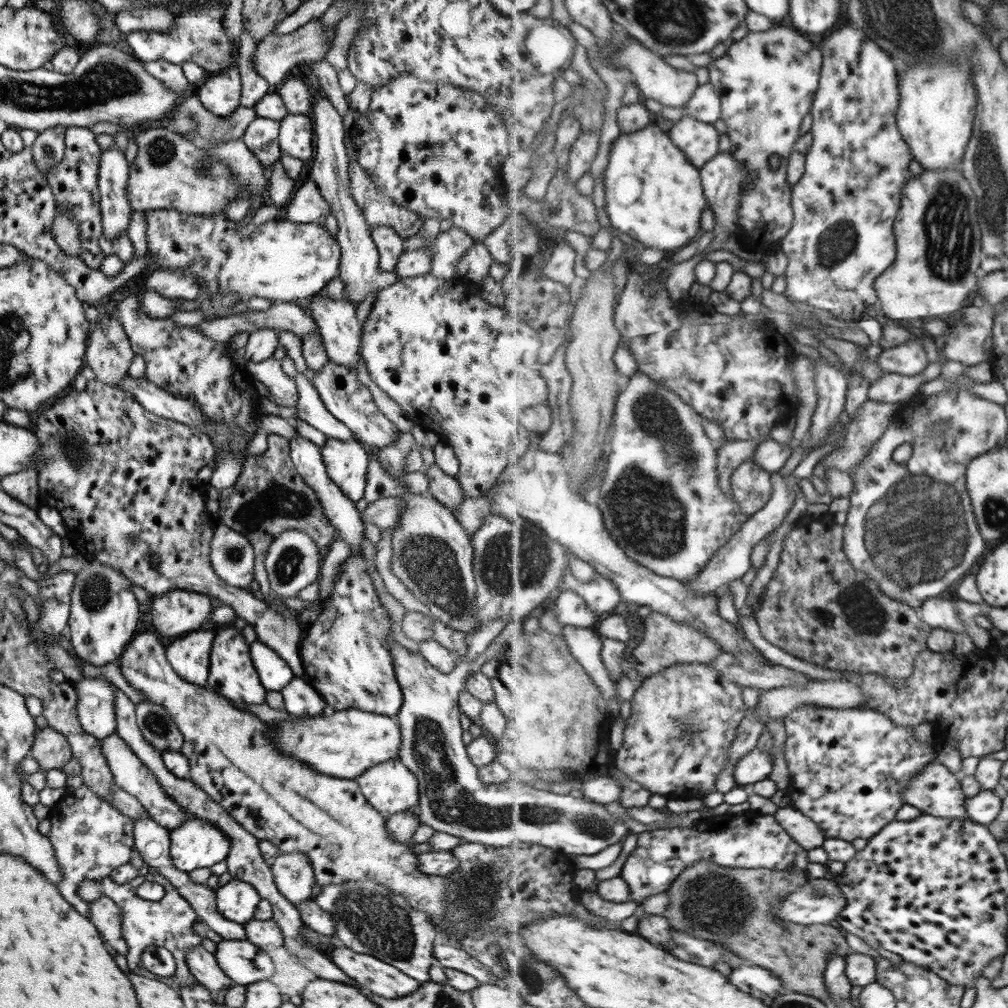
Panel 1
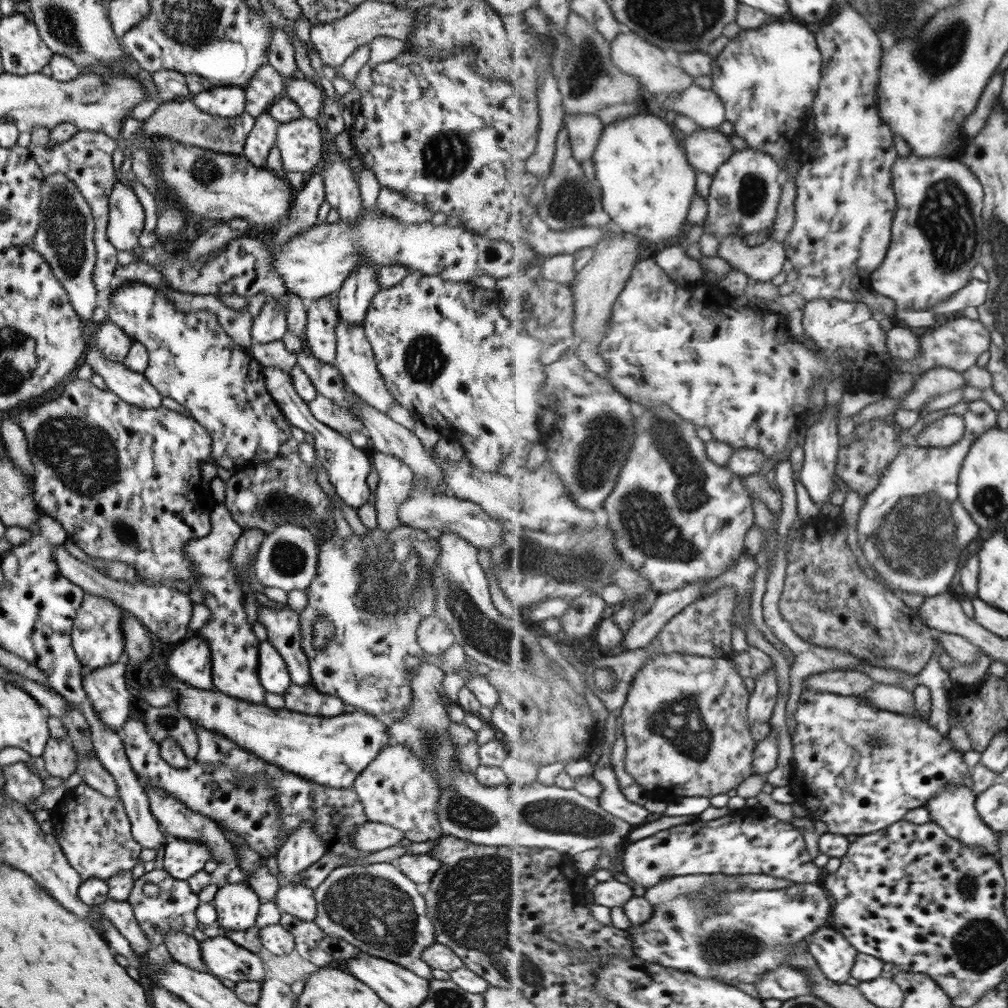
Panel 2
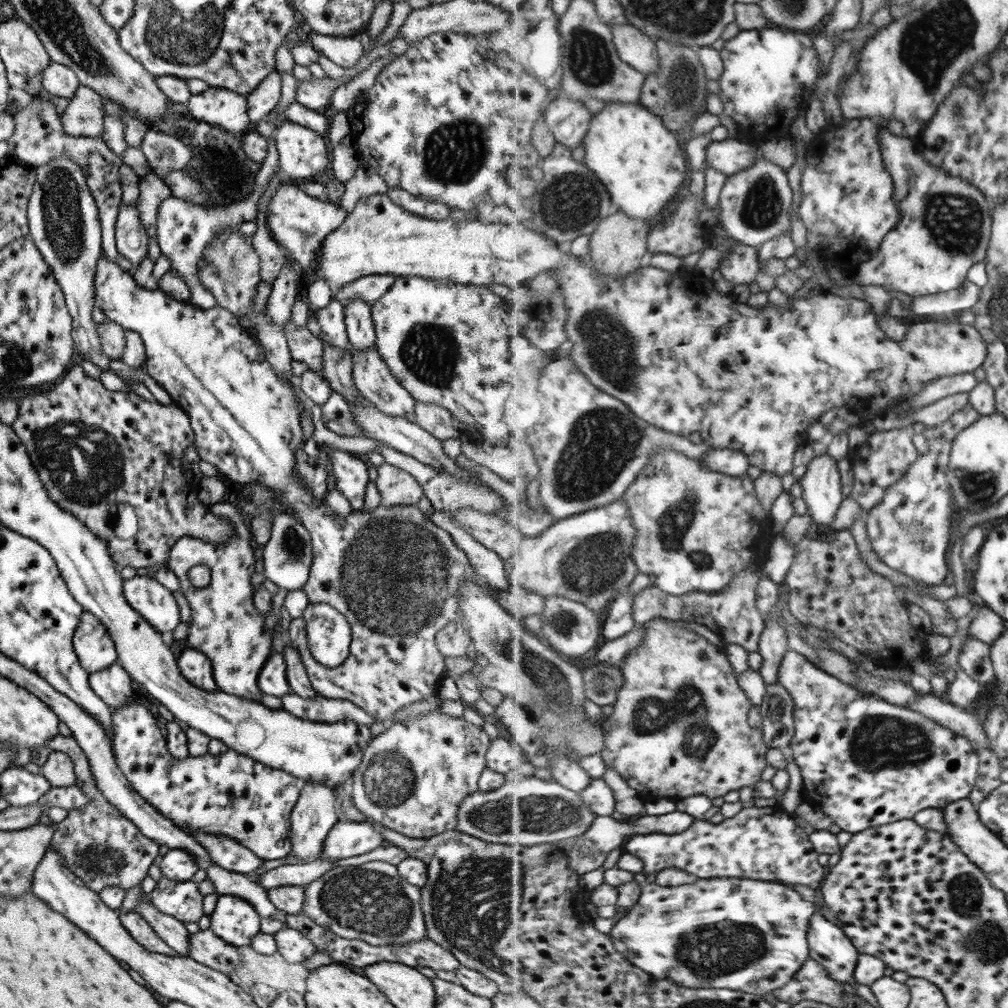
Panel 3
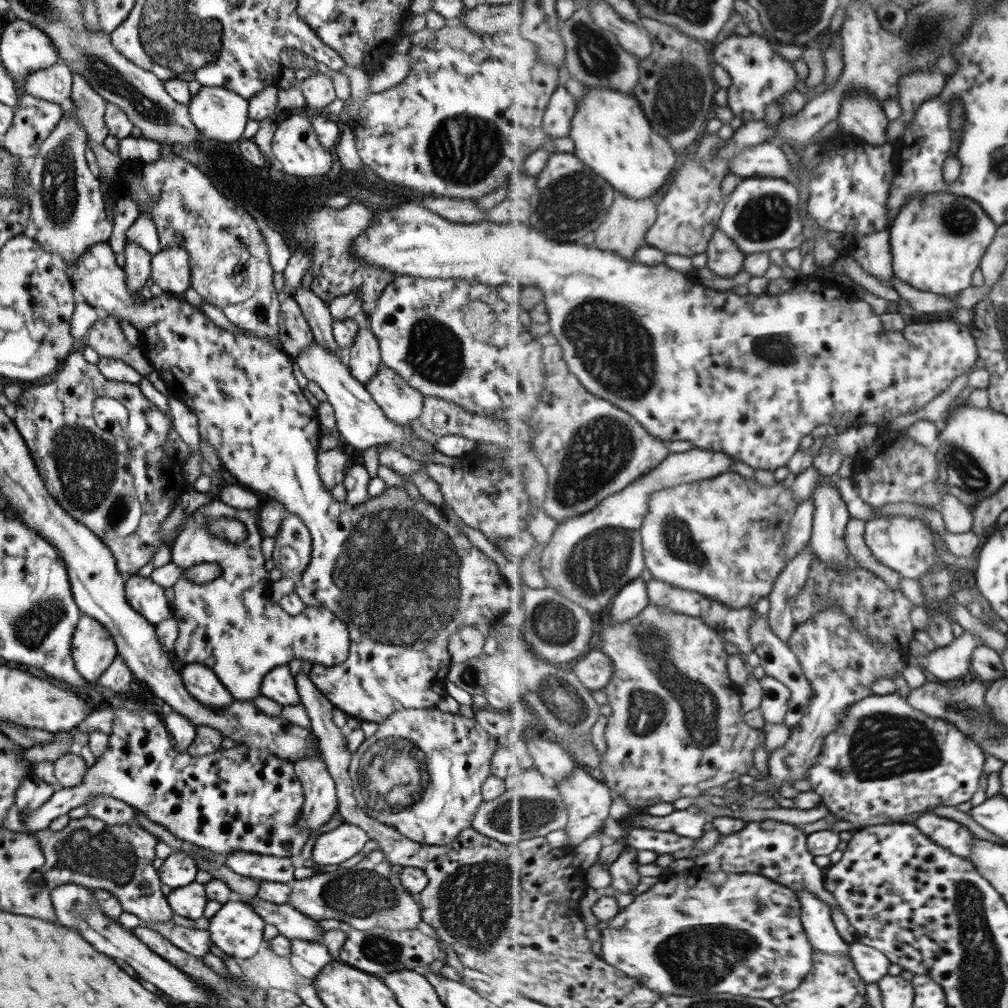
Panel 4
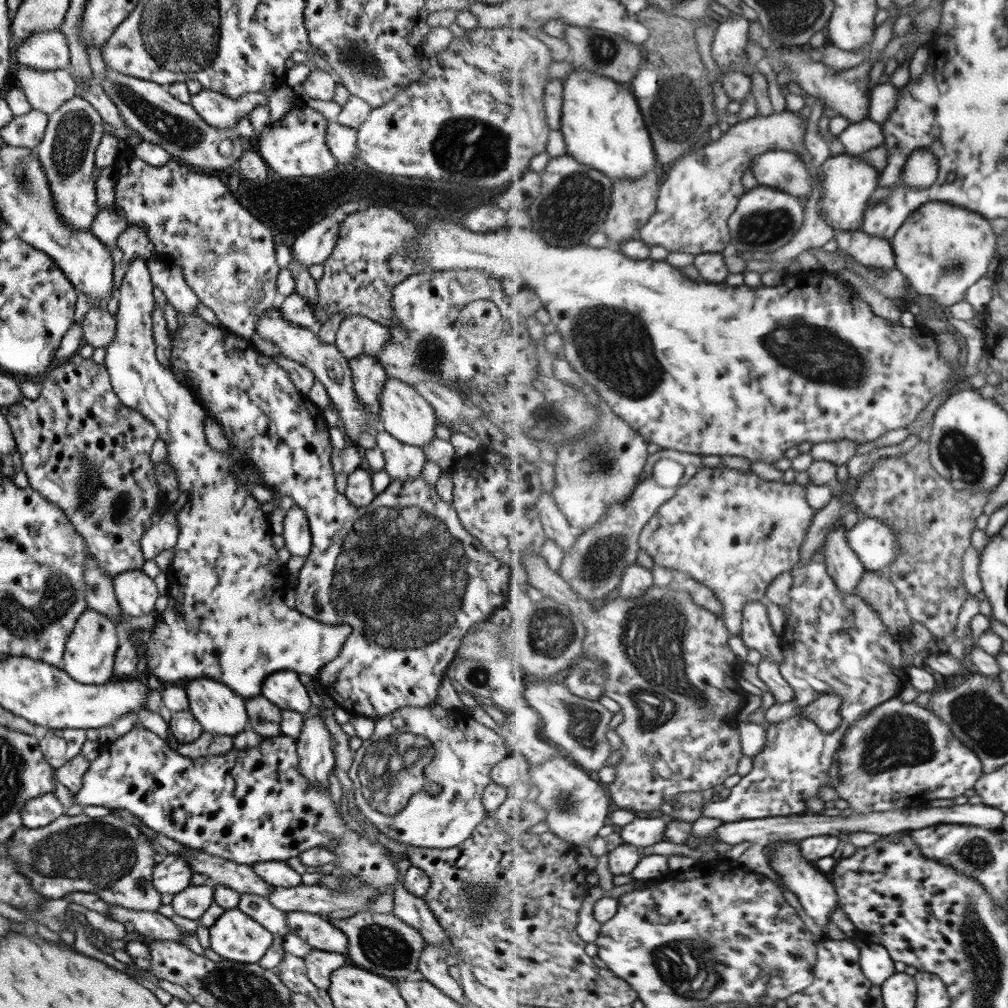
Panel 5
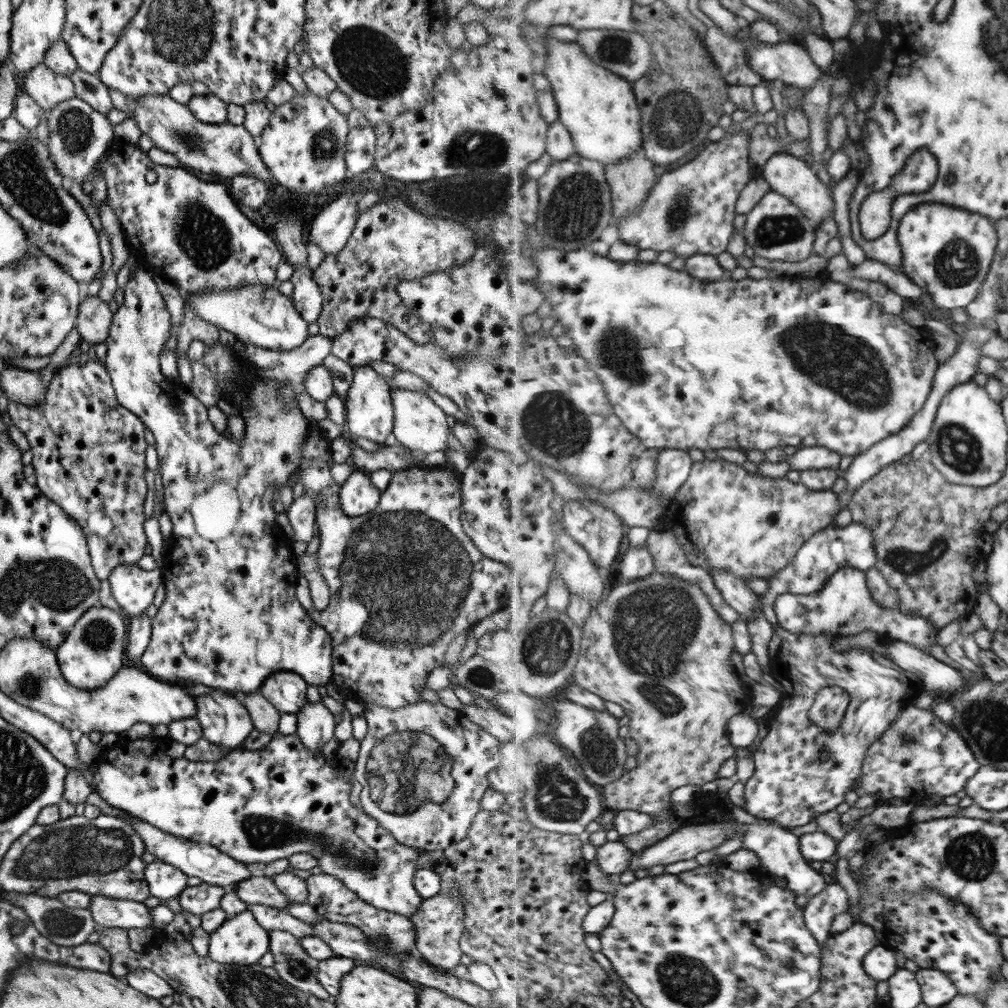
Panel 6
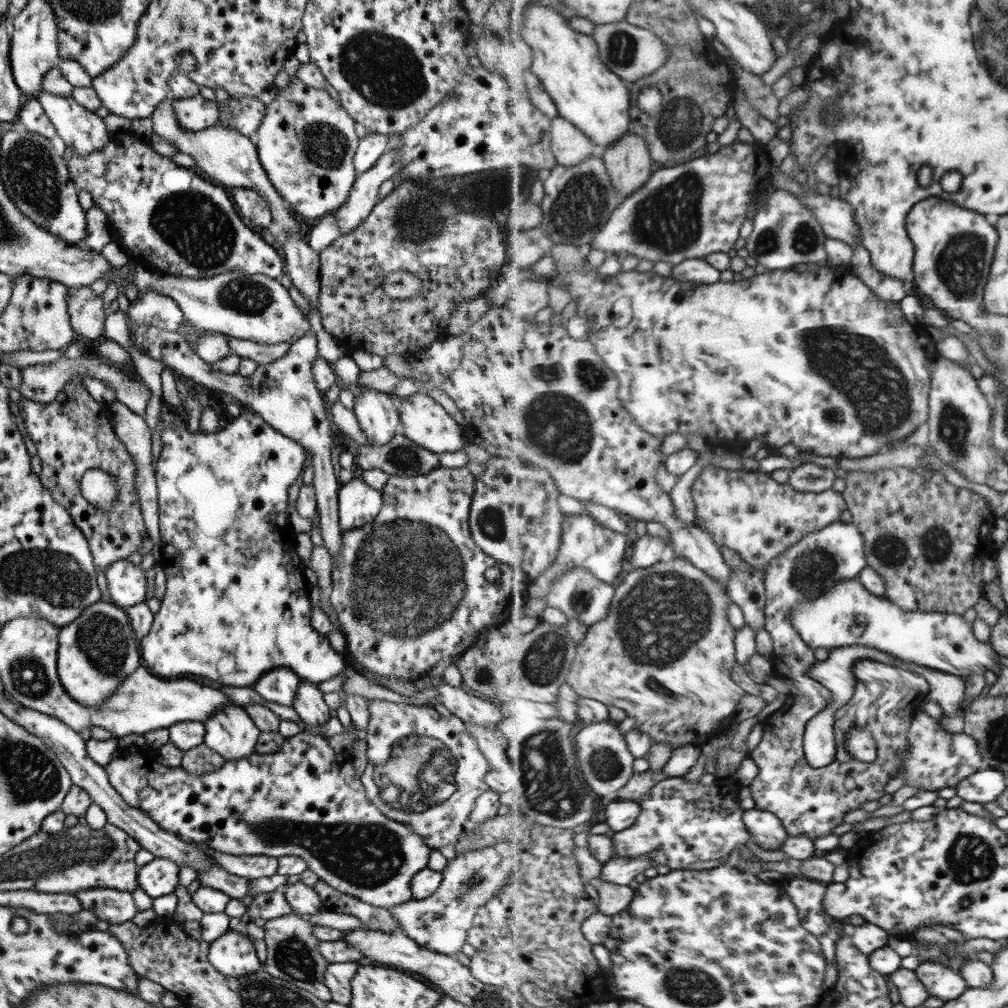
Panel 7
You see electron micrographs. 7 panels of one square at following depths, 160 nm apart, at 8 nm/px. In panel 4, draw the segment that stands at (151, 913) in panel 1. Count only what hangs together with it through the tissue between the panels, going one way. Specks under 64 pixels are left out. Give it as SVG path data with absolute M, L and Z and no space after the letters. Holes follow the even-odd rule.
M195 881L181 888L171 889L164 897L172 914L181 915L183 918L191 920L201 918L207 901L203 885Z

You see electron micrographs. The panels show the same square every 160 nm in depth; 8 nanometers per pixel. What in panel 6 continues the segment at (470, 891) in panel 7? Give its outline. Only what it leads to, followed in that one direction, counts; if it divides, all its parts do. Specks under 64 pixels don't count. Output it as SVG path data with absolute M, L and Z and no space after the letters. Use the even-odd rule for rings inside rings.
M454 888L450 892L439 892L431 898L422 899L415 914L409 918L414 930L414 952L421 956L425 963L451 973L459 964L461 951L459 951L459 938L463 934L462 916L462 890Z

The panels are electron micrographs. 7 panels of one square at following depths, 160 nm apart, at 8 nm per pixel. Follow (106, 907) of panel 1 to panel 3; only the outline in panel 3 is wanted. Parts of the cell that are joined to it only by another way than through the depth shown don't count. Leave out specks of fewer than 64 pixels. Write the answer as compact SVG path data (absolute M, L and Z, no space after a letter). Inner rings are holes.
M117 910L116 914L121 926L131 935L131 939L134 939L144 950L169 957L183 958L183 954L177 954L173 949L165 945L135 910L130 912Z

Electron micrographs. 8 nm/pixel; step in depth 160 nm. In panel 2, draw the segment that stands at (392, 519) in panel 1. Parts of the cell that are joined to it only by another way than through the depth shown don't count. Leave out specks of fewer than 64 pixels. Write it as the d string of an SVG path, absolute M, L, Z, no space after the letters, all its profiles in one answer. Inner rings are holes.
M412 489L409 498L401 503L396 511L397 521L401 525L425 530L429 533L453 532L478 550L487 550L496 545L506 531L499 522L491 519L478 504L444 494L434 495L430 490Z

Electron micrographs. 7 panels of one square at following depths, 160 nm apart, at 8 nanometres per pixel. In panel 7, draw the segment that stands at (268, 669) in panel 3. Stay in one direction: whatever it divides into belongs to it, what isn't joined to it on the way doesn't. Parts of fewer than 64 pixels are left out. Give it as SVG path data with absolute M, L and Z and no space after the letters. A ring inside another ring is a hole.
M277 667L263 673L252 689L267 702L292 706L300 678L288 668Z

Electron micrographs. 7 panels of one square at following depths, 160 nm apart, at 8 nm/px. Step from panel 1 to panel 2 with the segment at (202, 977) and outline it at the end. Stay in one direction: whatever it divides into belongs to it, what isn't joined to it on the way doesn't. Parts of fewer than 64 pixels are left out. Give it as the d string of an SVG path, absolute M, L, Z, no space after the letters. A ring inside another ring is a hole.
M171 931L163 936L163 944L174 962L195 971L209 973L209 970L203 966L199 943L191 935L181 931Z

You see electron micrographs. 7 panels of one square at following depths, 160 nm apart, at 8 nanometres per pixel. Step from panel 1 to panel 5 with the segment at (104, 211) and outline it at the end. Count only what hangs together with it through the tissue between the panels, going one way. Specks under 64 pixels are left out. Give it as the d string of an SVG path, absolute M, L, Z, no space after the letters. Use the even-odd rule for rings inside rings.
M135 258L128 264L127 271L121 279L119 286L119 300L118 309L114 315L116 320L114 339L106 346L105 356L104 356L104 367L109 375L110 385L112 386L112 391L117 395L117 398L129 408L139 411L158 432L158 438L160 438L167 445L167 459L166 462L171 466L172 471L175 473L175 480L177 480L177 485L179 492L186 492L188 494L185 505L176 512L175 522L177 522L177 537L173 552L173 566L170 566L171 572L175 576L185 576L187 580L167 580L167 606L165 610L159 614L156 623L154 624L153 630L146 634L144 650L141 656L141 673L149 678L153 676L153 682L155 681L169 681L173 682L176 680L186 679L187 681L191 679L198 678L208 678L214 680L215 682L223 683L227 688L230 688L235 694L240 697L249 698L255 697L260 694L260 686L270 674L277 671L295 671L299 674L306 674L307 676L312 676L315 678L319 669L328 662L331 662L341 650L347 635L352 629L347 625L335 625L323 624L322 622L317 622L312 618L307 618L303 616L299 611L295 609L287 608L284 604L284 595L288 587L288 582L286 579L288 577L285 564L281 563L277 559L277 550L271 545L271 538L273 532L269 527L269 520L265 518L266 514L261 512L261 504L254 500L254 498L249 494L246 486L242 486L235 480L235 475L242 472L242 465L233 453L219 454L211 450L209 445L205 442L205 435L203 435L203 423L202 421L206 418L205 409L201 406L201 403L194 397L194 395L186 388L185 384L180 383L175 380L175 376L171 371L171 368L165 368L159 364L154 353L154 340L151 330L151 311L153 305L153 296L151 295L151 288L153 284L150 281L150 274L148 273L148 268L146 265L146 260L141 258Z

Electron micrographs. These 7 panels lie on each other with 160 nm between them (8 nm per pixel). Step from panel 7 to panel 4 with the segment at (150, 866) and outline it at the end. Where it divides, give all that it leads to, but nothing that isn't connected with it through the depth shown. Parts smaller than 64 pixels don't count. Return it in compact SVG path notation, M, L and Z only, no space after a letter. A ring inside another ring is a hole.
M172 851L156 869L160 882L170 889L189 885L194 881L196 870L193 858L181 851Z

